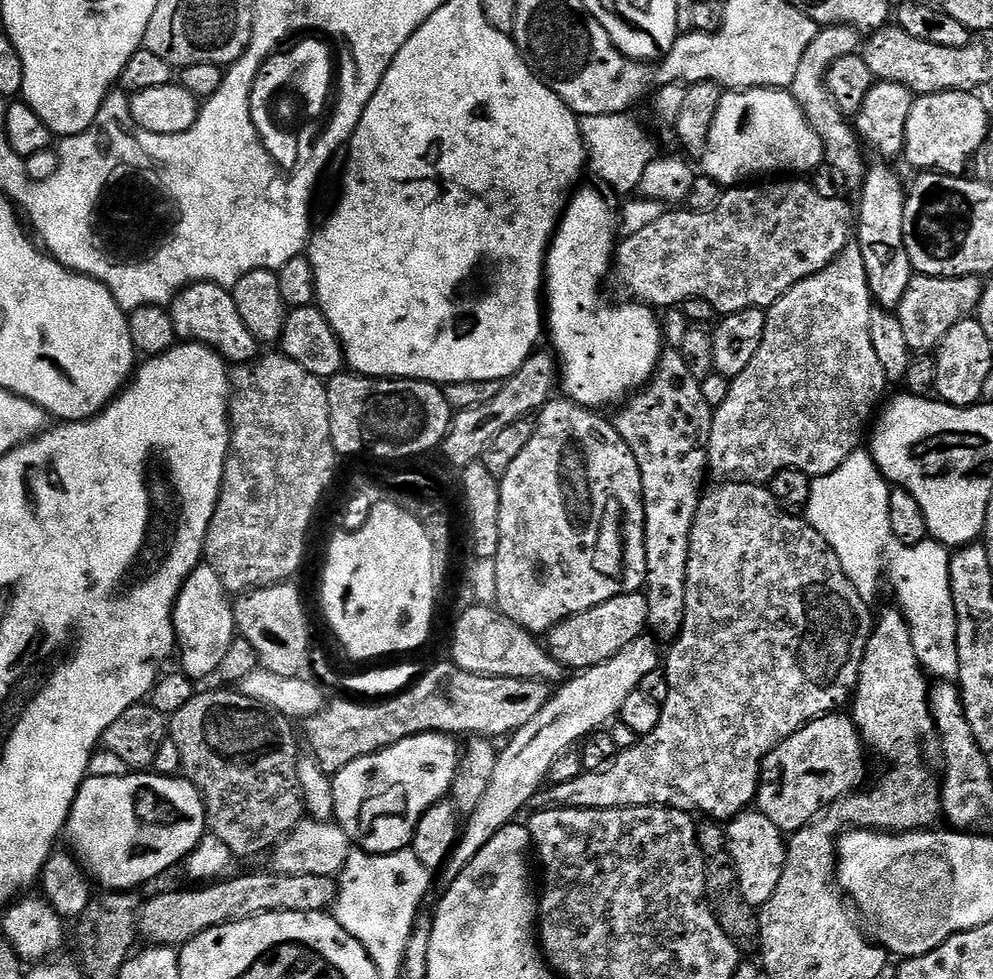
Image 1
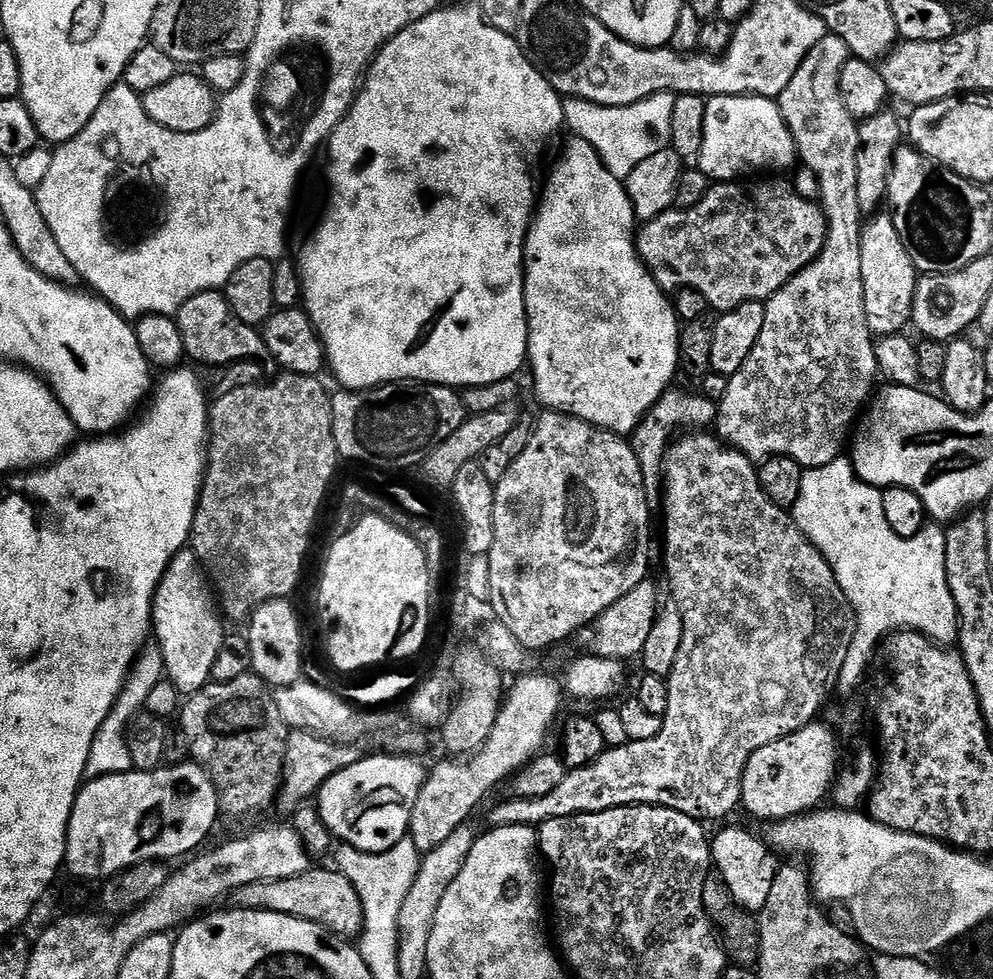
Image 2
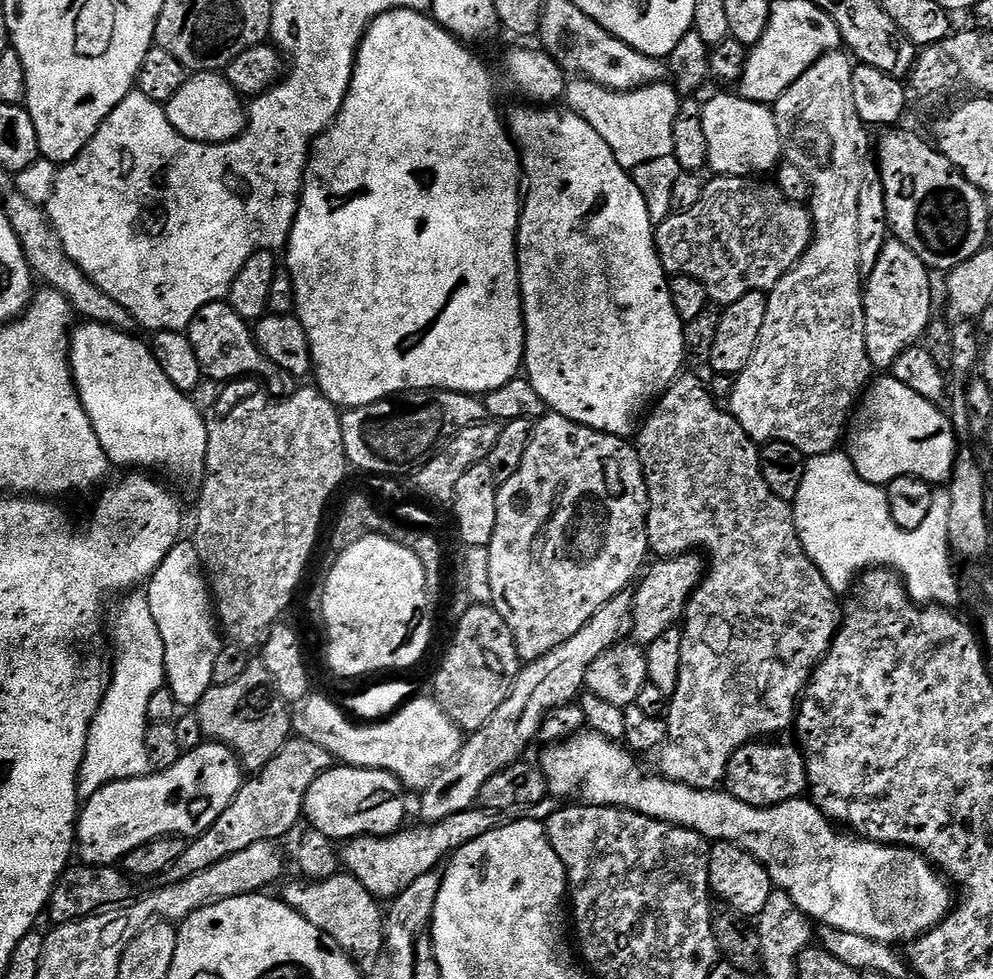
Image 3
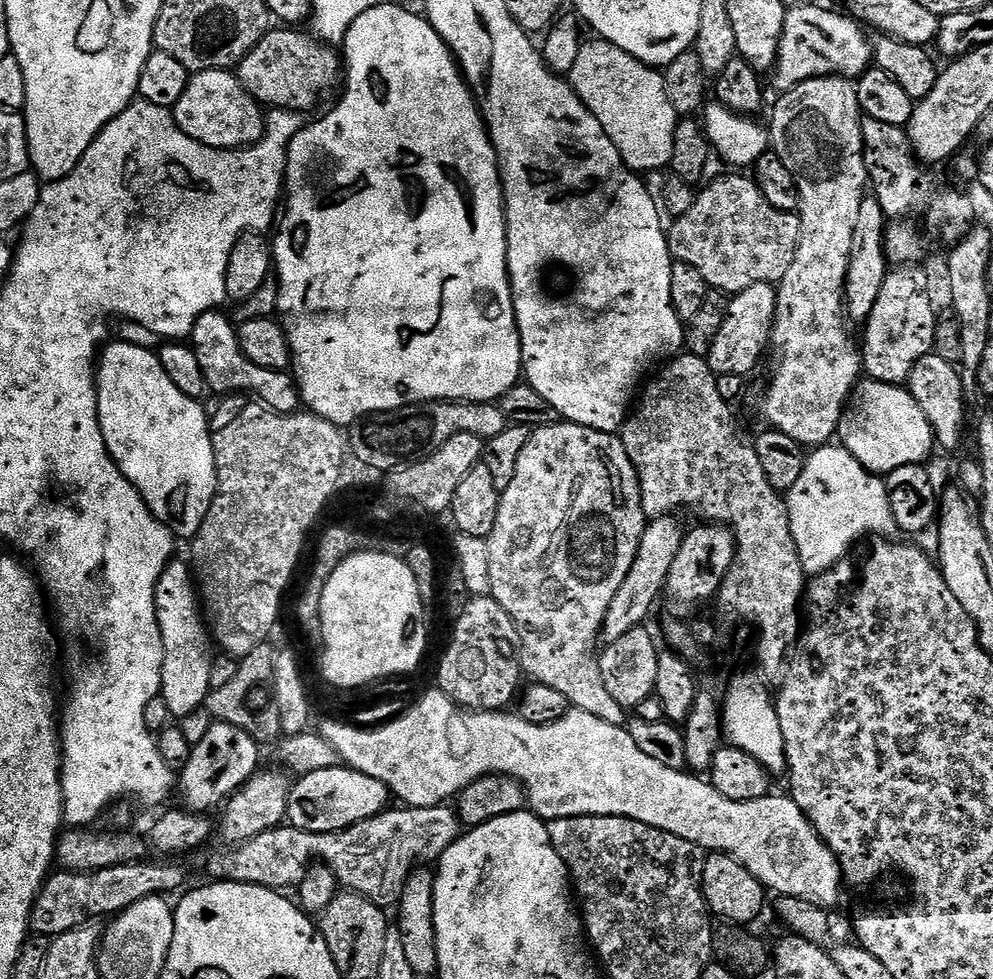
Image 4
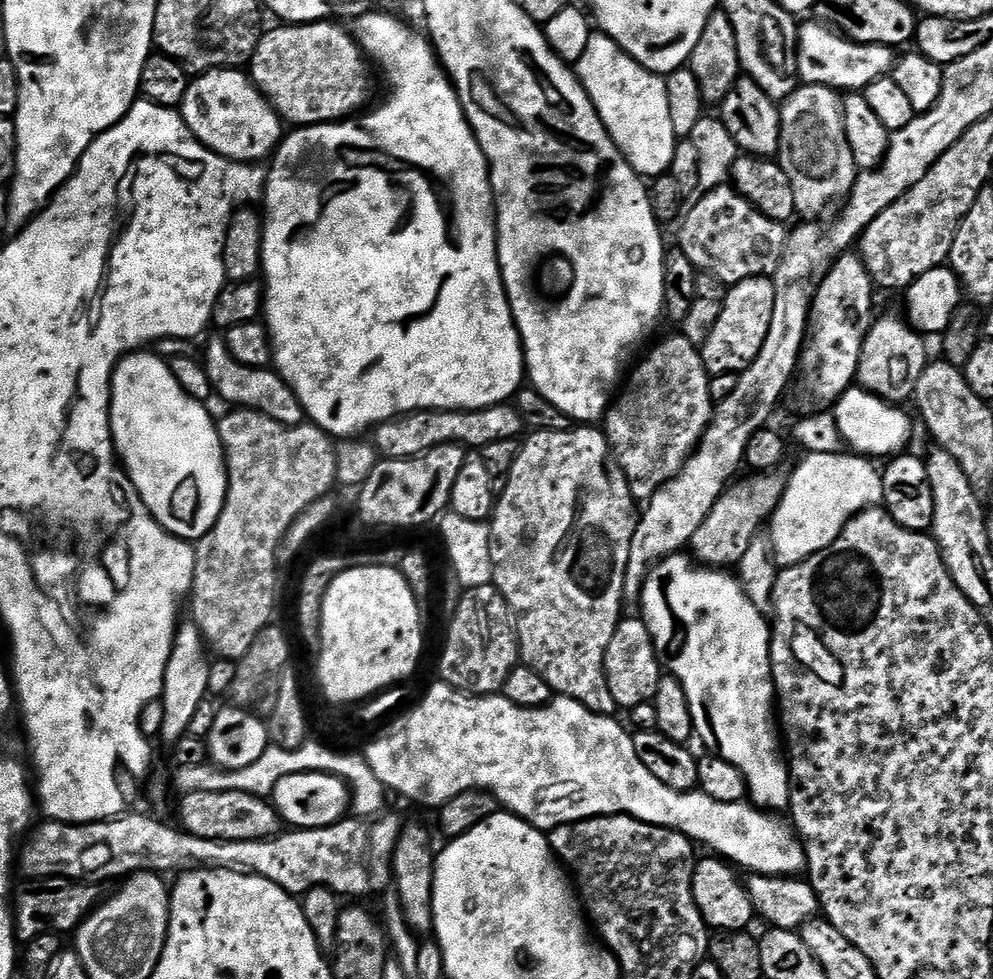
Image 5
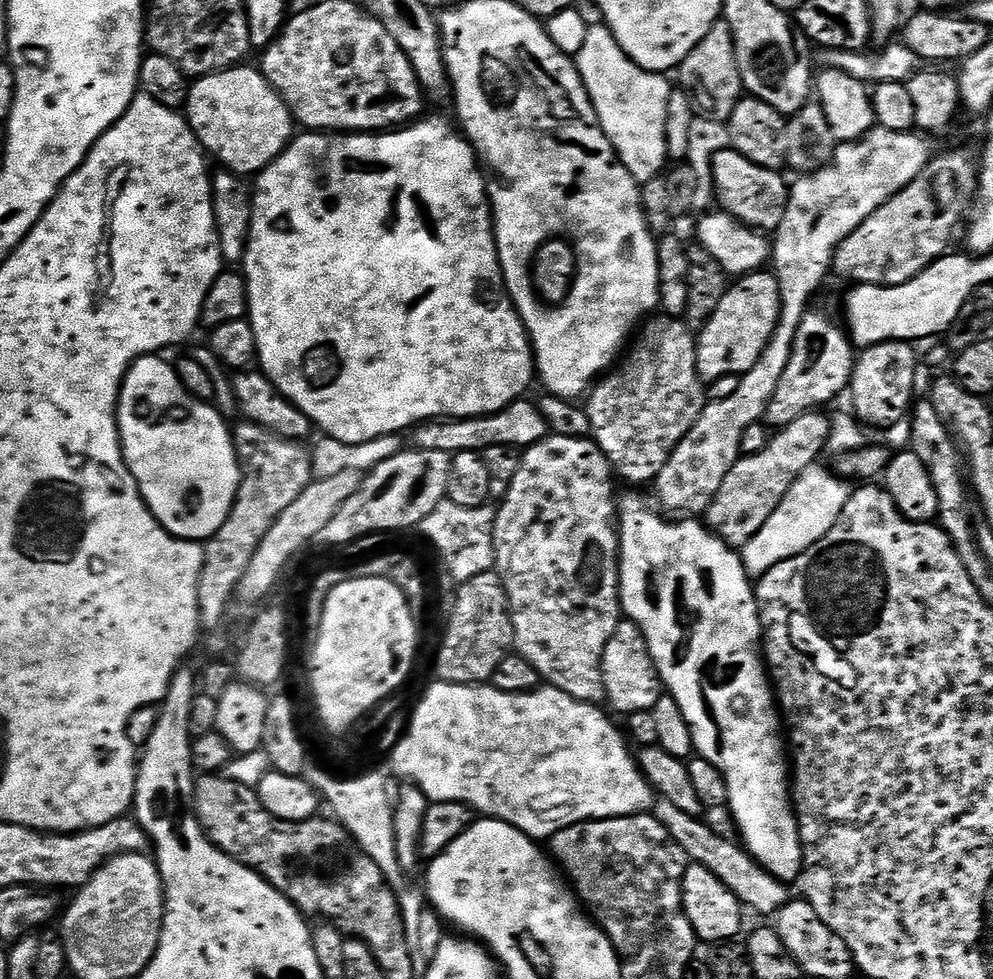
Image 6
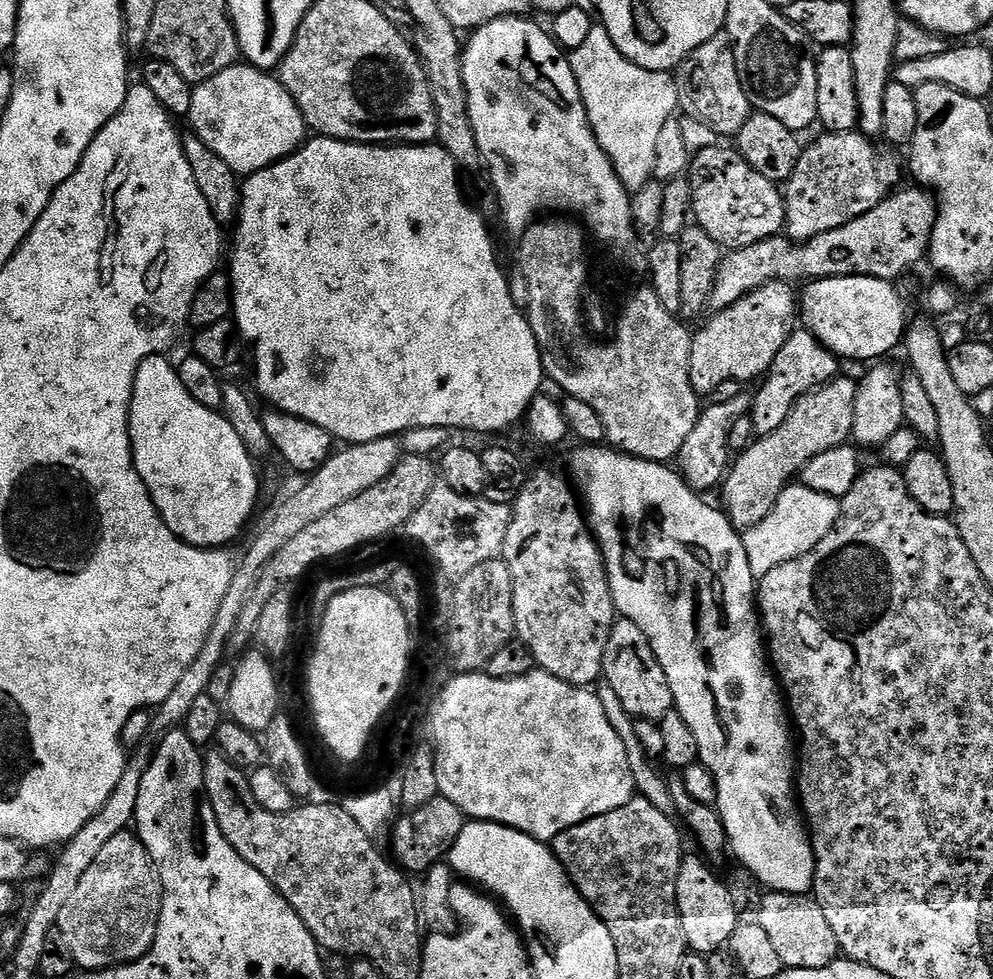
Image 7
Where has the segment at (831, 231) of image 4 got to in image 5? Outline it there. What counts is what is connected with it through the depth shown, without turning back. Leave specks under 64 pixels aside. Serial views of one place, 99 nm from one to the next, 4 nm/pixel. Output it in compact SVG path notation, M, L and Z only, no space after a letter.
M804 84L783 101L780 108L782 134L780 135L780 150L778 163L786 172L794 192L794 206L797 213L805 221L812 222L827 210L831 204L839 205L851 192L858 175L854 162L854 150L850 150L850 142L846 138L846 122L844 121L844 101L841 93L835 88Z

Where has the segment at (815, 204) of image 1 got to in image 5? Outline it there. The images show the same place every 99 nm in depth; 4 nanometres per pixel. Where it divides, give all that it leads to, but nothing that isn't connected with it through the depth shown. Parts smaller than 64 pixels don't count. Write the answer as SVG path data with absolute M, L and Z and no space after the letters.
M735 187L710 190L690 213L683 213L685 222L678 235L678 247L690 258L697 273L718 278L725 286L755 276L775 276L782 262L789 229L771 220Z

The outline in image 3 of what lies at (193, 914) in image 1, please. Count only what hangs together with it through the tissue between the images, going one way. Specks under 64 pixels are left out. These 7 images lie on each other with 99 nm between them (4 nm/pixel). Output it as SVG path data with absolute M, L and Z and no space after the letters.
M347 874L311 882L296 878L293 884L285 886L282 899L295 912L302 914L310 926L318 926L318 930L329 936L353 961L381 959L384 951L385 909L381 901L372 896L362 882L358 882L358 878Z

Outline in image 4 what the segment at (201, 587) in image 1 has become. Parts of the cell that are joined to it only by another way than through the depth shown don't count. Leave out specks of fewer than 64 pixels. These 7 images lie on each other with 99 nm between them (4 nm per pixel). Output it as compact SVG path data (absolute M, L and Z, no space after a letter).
M180 558L173 559L163 571L155 590L155 606L164 648L160 695L166 698L166 706L170 706L172 717L183 718L186 714L205 707L210 691L210 668L214 657L214 650L210 648L211 633L205 624L195 577L187 561L184 563Z

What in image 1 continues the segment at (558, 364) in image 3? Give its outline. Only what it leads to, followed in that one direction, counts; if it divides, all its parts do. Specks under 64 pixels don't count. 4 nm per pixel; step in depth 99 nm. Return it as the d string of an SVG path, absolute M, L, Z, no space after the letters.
M580 186L571 193L556 235L548 245L544 280L546 281L546 332L552 335L551 351L558 361L558 388L567 399L593 410L611 409L644 387L660 367L660 357L666 348L661 321L657 313L643 302L611 304L600 293L604 279L614 268L618 247L618 216L608 205L601 189Z

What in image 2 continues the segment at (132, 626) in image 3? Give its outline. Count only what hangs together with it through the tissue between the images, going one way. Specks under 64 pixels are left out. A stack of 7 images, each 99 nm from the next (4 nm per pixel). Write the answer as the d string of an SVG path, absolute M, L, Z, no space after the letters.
M148 646L140 653L140 659L132 666L128 674L128 683L120 691L116 704L110 710L106 722L98 730L98 734L92 743L92 759L90 768L96 774L111 774L114 772L133 771L132 759L130 758L130 746L128 745L128 726L141 715L146 697L150 695L150 690L158 686L160 680L165 679L163 654L159 647Z

